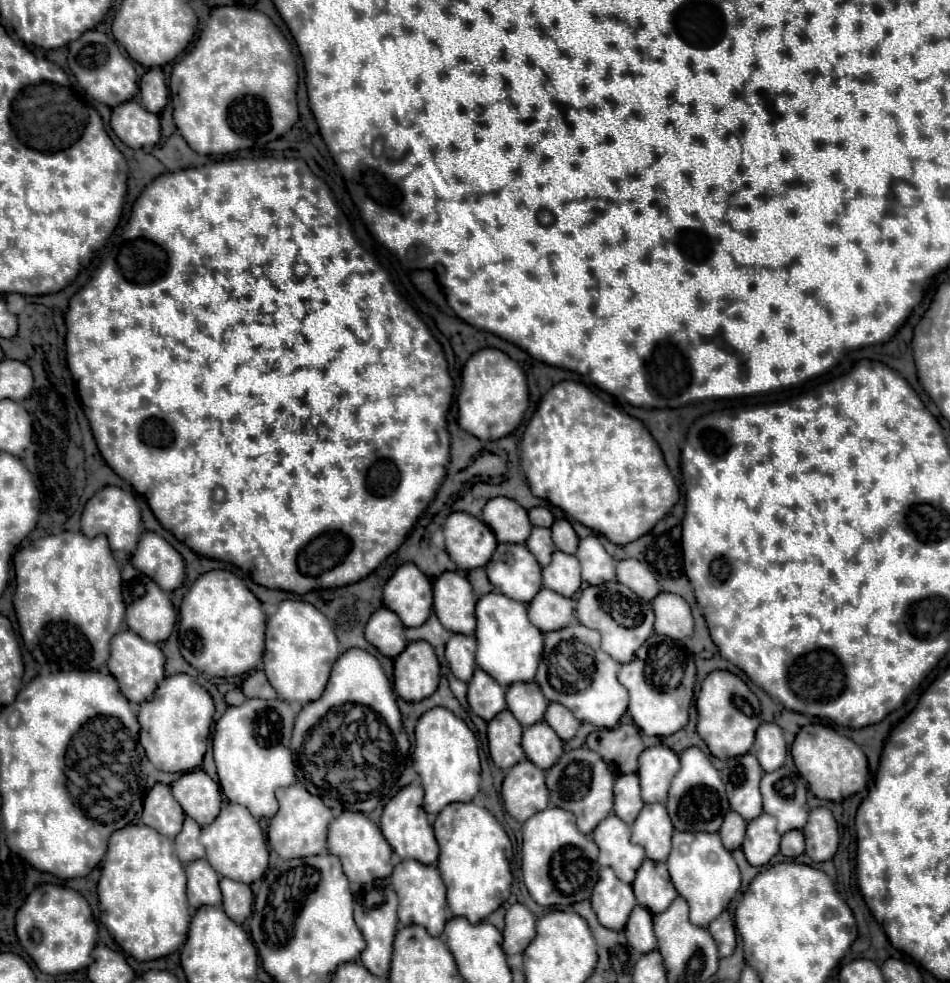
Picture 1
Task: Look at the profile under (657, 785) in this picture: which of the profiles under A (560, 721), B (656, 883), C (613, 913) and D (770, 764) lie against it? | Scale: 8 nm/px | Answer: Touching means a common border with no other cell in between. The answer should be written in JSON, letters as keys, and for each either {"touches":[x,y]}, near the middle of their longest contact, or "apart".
{"A":"apart","B":"apart","C":"apart","D":"apart"}

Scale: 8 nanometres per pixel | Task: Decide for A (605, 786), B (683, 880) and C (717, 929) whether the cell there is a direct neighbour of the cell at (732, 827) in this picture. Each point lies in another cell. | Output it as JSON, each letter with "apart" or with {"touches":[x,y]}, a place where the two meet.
{"A":"apart","B":{"touches":[721,843]},"C":"apart"}

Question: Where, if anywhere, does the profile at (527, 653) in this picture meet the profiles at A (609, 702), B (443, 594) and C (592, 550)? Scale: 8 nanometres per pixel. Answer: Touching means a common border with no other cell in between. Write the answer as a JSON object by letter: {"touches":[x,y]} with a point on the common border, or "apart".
{"A":{"touches":[541,657]},"B":{"touches":[475,616]},"C":"apart"}

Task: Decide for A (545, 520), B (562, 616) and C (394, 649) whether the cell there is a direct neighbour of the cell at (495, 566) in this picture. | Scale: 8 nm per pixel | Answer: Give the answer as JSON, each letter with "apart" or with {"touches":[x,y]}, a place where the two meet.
{"A":"apart","B":{"touches":[534,595]},"C":"apart"}

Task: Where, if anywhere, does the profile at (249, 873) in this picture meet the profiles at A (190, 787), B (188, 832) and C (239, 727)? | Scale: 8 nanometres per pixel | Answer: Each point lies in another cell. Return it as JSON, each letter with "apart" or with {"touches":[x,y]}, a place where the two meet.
{"A":{"touches":[216,815]},"B":{"touches":[202,844]},"C":{"touches":[244,806]}}

